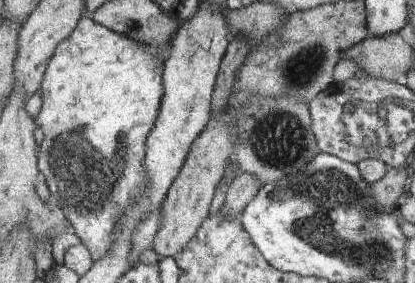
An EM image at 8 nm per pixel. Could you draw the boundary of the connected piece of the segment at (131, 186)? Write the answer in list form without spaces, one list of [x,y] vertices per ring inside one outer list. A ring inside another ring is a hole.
[[[87,16],[80,21],[79,27],[76,27],[72,36],[56,47],[54,57],[50,59],[50,63],[44,71],[44,79],[40,85],[41,106],[34,118],[34,123],[36,123],[34,136],[39,144],[38,170],[43,175],[51,198],[57,201],[54,205],[64,211],[66,219],[70,221],[74,229],[74,234],[79,237],[83,245],[86,245],[86,249],[90,249],[94,262],[100,261],[102,257],[106,257],[110,253],[114,239],[118,239],[122,215],[128,215],[128,211],[132,211],[132,207],[136,207],[136,203],[140,203],[142,199],[148,197],[148,181],[152,181],[152,175],[148,175],[148,169],[146,169],[146,143],[152,134],[152,129],[156,126],[164,98],[163,68],[164,61],[159,57],[158,51],[154,47],[151,48],[150,45],[144,45],[144,43],[130,39],[126,35],[120,35],[120,33],[97,23],[92,16]]]

